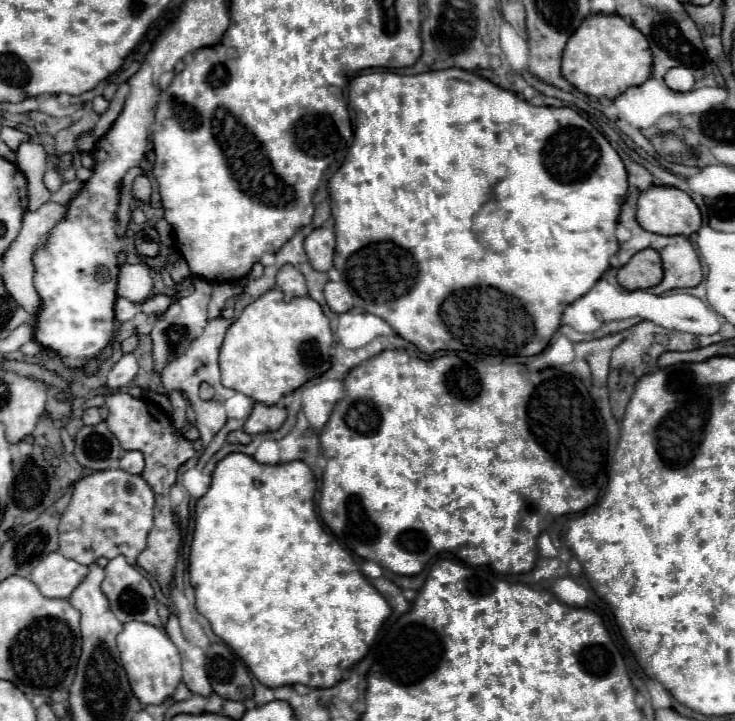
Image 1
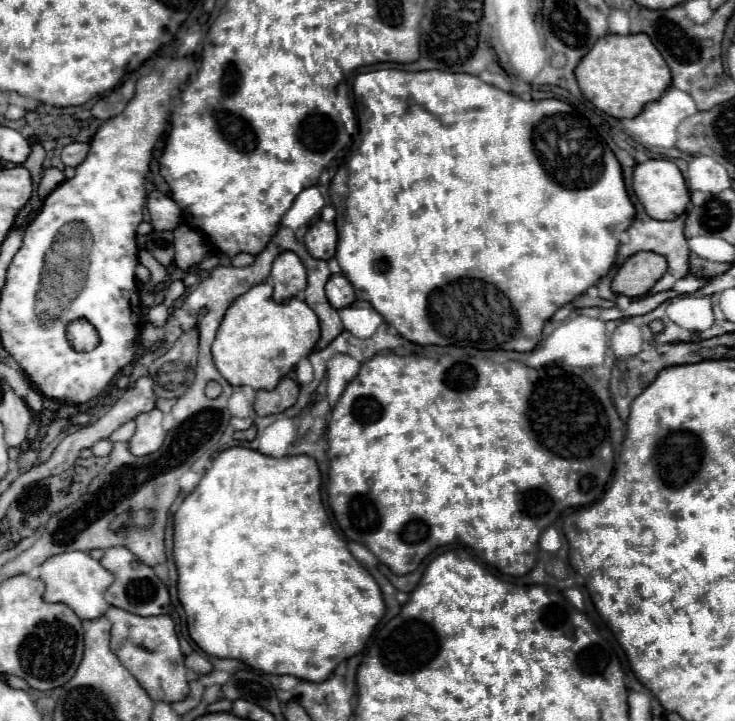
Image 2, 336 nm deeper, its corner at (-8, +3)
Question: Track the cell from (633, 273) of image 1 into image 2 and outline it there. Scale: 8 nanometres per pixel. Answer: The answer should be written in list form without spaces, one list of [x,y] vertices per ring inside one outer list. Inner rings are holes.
[[[651,252],[633,254],[615,274],[611,282],[611,290],[615,294],[639,298],[653,288],[653,284],[665,274],[665,270],[667,270],[667,262],[663,256]]]

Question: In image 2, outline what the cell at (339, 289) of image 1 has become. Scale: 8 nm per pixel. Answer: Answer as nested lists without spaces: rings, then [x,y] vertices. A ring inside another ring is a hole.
[[[331,274],[329,282],[325,286],[325,292],[327,292],[327,300],[331,302],[333,308],[351,306],[355,302],[355,290],[343,274]]]

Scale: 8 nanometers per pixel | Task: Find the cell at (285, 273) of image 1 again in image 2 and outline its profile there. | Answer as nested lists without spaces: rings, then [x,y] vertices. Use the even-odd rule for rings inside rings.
[[[281,252],[271,268],[273,300],[279,304],[289,302],[307,288],[307,272],[297,254]]]

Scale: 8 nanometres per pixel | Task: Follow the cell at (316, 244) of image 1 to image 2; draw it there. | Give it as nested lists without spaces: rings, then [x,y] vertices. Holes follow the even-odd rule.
[[[321,218],[313,222],[305,234],[305,246],[313,258],[319,260],[333,258],[337,246],[337,230],[333,222],[325,222]]]

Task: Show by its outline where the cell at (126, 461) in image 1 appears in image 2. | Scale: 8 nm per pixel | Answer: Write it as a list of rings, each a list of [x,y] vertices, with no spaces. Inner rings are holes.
[[[153,408],[151,412],[139,414],[135,422],[137,422],[137,430],[129,440],[131,454],[147,456],[159,450],[159,446],[163,446],[163,440],[167,436],[167,432],[163,430],[163,412]]]

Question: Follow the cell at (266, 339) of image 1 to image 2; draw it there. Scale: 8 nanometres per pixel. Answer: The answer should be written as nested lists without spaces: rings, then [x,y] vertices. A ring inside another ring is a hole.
[[[257,284],[235,298],[223,316],[211,352],[219,374],[231,386],[273,390],[299,360],[311,354],[319,340],[319,320],[303,300],[291,298],[287,304],[277,304],[271,294],[271,284]]]

